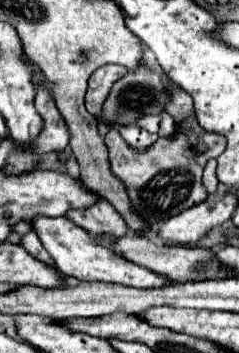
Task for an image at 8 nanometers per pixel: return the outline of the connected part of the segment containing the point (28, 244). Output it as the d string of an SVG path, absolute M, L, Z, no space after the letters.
M29 232L27 236L23 236L23 238L21 238L21 244L23 244L23 248L25 248L25 250L27 250L31 256L35 256L37 260L47 262L47 266L55 266L53 258L47 254L47 250L43 250L43 248L41 248L39 238L37 238L33 232Z

